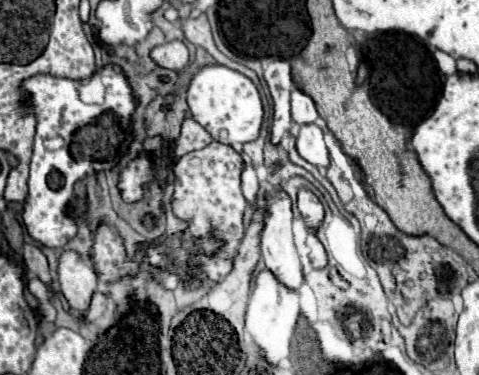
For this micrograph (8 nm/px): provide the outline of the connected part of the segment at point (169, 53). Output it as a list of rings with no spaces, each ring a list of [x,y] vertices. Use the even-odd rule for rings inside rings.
[[[180,40],[166,42],[158,48],[154,48],[150,56],[154,58],[156,64],[160,64],[162,68],[168,68],[168,70],[182,70],[188,64],[188,48]]]

